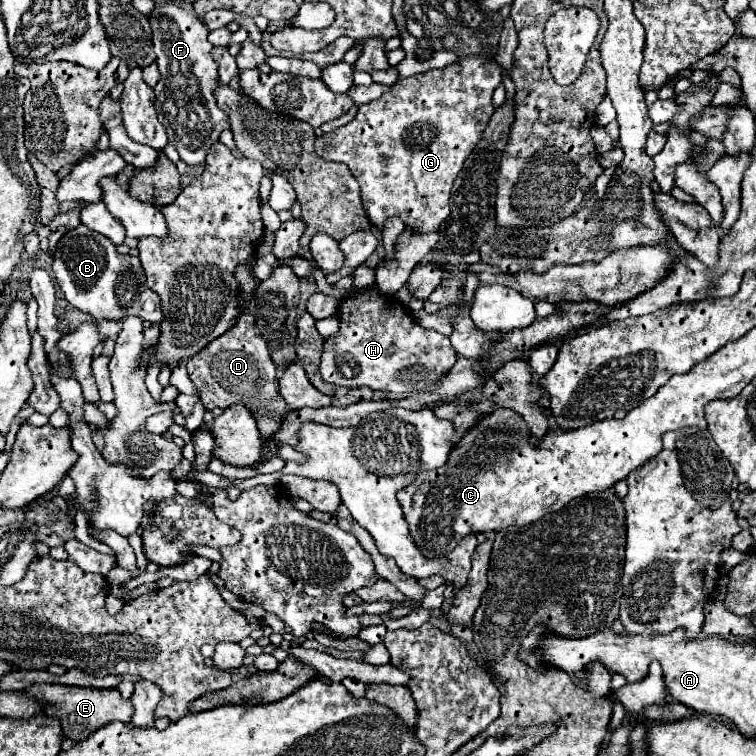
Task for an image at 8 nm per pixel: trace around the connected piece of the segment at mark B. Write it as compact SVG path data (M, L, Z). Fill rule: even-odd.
M84 226L68 230L54 248L52 270L66 300L78 310L88 312L92 318L112 320L134 314L152 324L164 320L160 298L144 284L140 260L130 254L120 254L116 246L98 232Z

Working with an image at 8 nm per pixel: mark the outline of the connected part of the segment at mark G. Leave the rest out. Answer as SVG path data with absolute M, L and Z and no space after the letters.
M464 56L458 64L450 64L450 66L444 66L444 68L438 68L438 70L428 70L424 74L414 74L410 78L404 78L404 80L398 80L390 92L386 92L380 100L374 100L374 102L368 102L368 104L362 104L358 108L358 114L352 122L348 122L346 126L340 126L328 134L322 134L316 138L316 154L324 160L330 160L330 162L342 162L350 168L352 176L358 180L360 184L360 198L362 198L362 206L370 218L370 222L378 228L378 230L384 230L384 224L388 218L400 218L404 222L404 226L412 232L436 232L440 228L440 224L450 216L450 190L452 190L452 184L464 164L464 160L468 158L468 154L472 152L472 148L478 144L492 112L494 112L494 106L492 106L492 92L500 86L502 82L502 70L496 62L490 62L486 58L480 58L480 56Z

